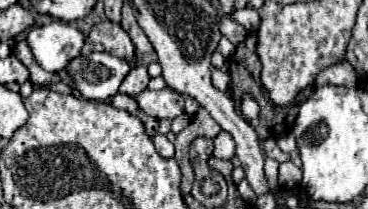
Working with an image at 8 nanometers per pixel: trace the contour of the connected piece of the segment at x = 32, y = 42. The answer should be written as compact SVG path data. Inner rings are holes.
M52 21L50 25L34 27L26 37L36 61L46 71L62 71L74 57L80 55L86 35L64 21Z

